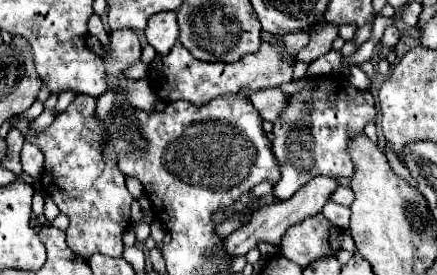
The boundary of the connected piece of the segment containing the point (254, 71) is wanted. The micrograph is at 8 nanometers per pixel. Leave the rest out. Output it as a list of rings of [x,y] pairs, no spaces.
[[[178,41],[168,55],[156,53],[148,69],[148,83],[162,103],[186,99],[192,105],[200,107],[210,103],[218,95],[240,93],[242,89],[258,91],[258,89],[268,89],[288,83],[292,81],[292,69],[294,69],[294,61],[286,61],[286,57],[282,57],[282,53],[274,49],[274,45],[266,45],[266,43],[262,43],[258,53],[246,55],[238,63],[204,63],[192,57],[188,49]]]

